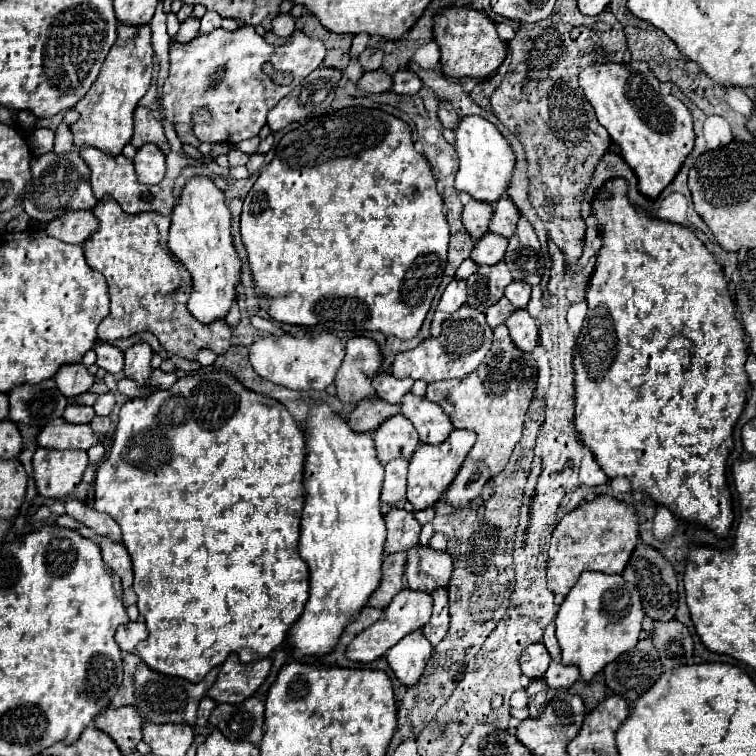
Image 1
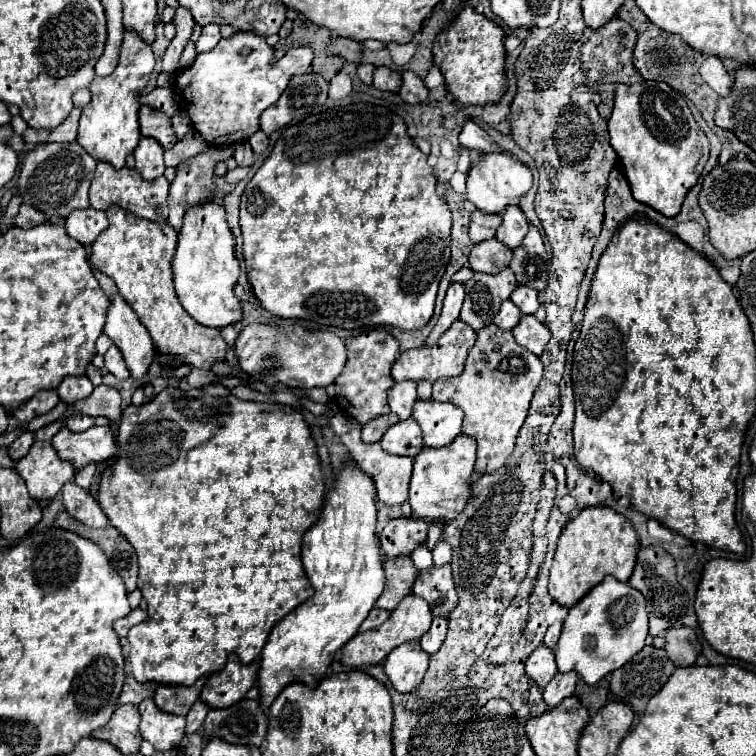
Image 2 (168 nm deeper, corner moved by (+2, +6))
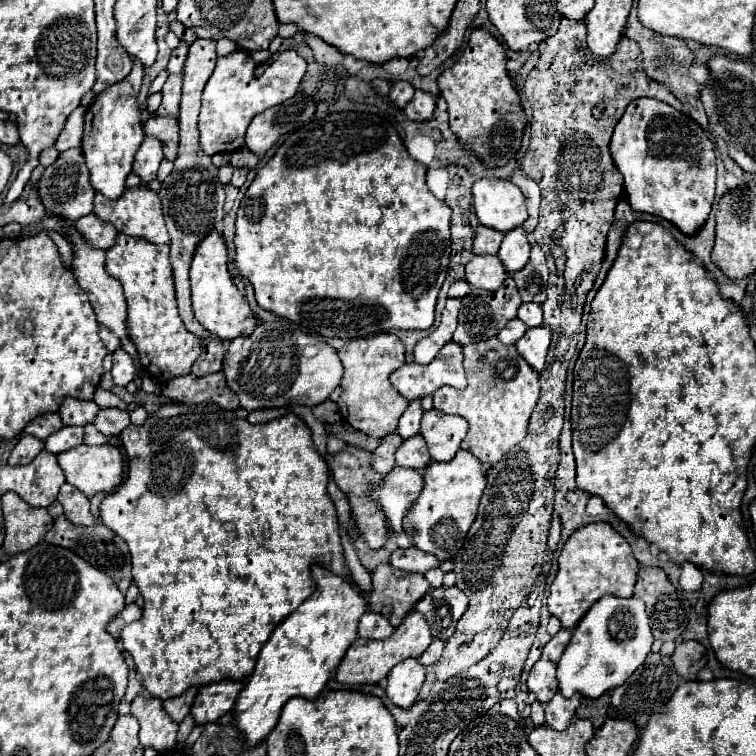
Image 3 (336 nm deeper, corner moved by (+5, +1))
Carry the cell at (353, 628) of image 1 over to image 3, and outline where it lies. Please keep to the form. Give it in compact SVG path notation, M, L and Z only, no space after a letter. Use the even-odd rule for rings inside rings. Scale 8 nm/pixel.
M365 611L365 615L359 621L359 637L363 639L387 639L391 633L393 627L381 613Z

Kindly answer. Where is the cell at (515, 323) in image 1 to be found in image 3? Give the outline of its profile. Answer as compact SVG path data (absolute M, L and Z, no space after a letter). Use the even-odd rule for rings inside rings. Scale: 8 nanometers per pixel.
M543 325L543 327L527 329L527 333L517 341L517 351L533 367L533 371L541 373L545 367L549 343L551 343L551 329Z

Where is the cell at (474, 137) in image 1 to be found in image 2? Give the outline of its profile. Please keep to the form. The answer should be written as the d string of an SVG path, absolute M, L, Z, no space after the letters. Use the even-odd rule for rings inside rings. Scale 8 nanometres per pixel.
M482 152L480 158L468 170L466 198L482 212L502 214L504 206L516 204L518 198L532 186L532 170L508 152Z

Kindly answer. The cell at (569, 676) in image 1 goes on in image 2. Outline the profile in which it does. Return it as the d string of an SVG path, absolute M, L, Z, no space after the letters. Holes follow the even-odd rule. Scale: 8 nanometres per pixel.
M558 672L556 678L552 678L548 682L548 686L542 690L544 694L544 700L550 708L554 708L556 704L560 704L566 696L572 696L574 694L574 686L576 686L576 680L578 680L578 674L576 672Z

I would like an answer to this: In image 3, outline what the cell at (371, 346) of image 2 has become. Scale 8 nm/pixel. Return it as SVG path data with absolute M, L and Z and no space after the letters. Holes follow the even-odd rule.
M379 333L375 337L357 339L339 349L339 359L343 363L343 395L337 405L343 419L353 427L373 437L387 437L397 431L399 417L403 415L409 401L405 401L397 389L389 383L389 375L405 365L405 347L399 337L391 333Z

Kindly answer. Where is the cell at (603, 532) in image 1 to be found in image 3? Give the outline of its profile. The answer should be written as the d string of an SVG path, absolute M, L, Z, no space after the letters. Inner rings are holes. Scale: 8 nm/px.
M589 523L567 539L559 555L559 571L547 599L549 613L555 615L565 629L573 629L603 595L631 597L637 573L639 563L635 561L627 539L621 537L609 523Z

